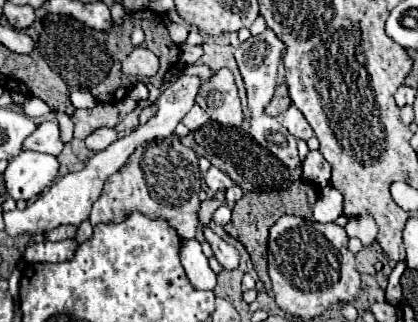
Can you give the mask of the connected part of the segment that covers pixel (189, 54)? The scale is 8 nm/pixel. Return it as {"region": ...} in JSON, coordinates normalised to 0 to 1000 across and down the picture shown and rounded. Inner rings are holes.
{"region":[[[450,137],[431,143],[431,186],[445,199],[469,199],[483,180],[483,168],[488,168],[483,143],[450,143]]]}

